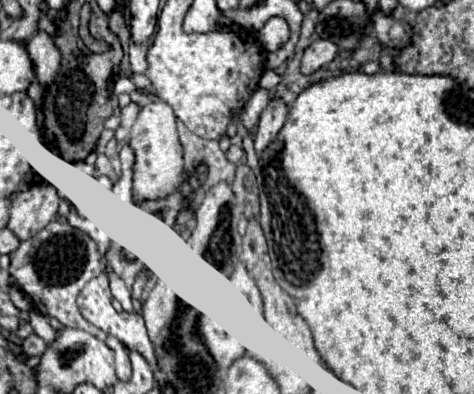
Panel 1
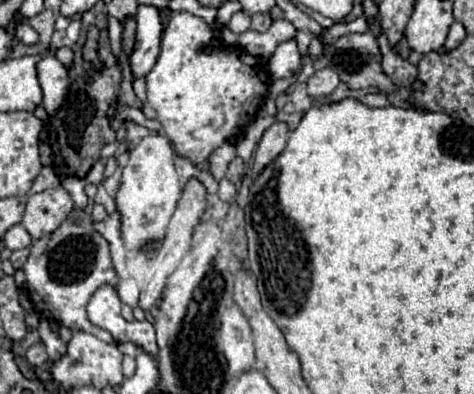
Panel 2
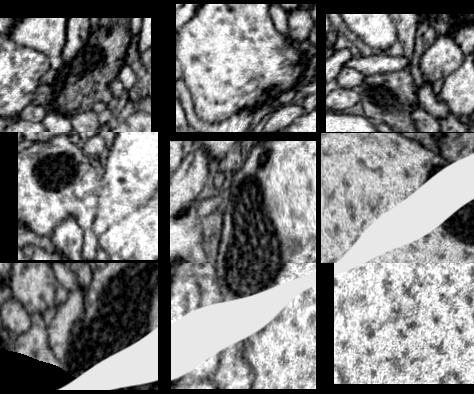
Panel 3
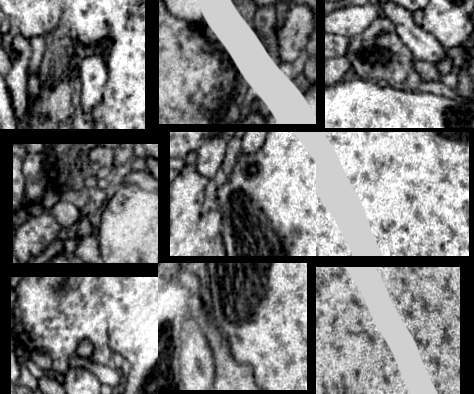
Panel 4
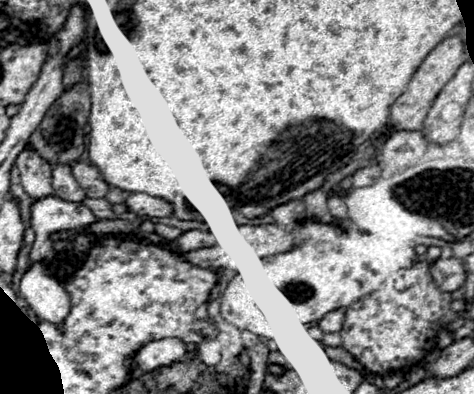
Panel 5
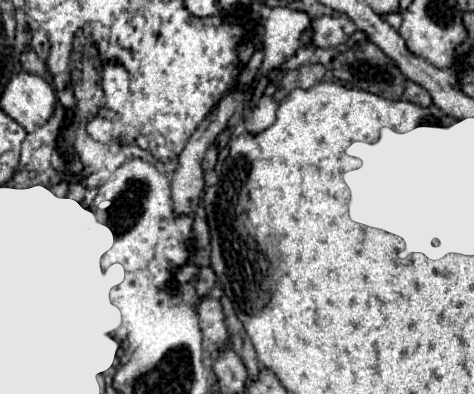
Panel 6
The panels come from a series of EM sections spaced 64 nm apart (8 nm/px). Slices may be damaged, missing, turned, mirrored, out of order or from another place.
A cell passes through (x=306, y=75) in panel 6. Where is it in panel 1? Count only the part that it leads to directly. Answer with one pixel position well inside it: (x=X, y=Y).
(x=319, y=53)

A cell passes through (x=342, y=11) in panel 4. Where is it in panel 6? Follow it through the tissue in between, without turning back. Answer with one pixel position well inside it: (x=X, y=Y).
(x=329, y=32)

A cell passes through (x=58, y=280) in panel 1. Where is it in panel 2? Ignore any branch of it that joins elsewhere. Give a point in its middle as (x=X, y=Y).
(x=64, y=271)

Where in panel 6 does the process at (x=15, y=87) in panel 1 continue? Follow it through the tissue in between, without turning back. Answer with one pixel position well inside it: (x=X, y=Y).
(x=30, y=99)

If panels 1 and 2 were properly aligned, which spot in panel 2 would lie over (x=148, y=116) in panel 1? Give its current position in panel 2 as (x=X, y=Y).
(x=146, y=145)

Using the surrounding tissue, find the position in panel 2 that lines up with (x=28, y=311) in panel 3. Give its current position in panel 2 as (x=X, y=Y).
(x=97, y=385)

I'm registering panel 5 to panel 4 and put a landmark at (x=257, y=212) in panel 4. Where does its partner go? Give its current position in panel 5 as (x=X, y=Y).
(x=258, y=165)

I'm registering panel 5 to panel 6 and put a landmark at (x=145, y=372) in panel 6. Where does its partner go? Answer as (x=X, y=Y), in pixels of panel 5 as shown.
(x=443, y=222)

